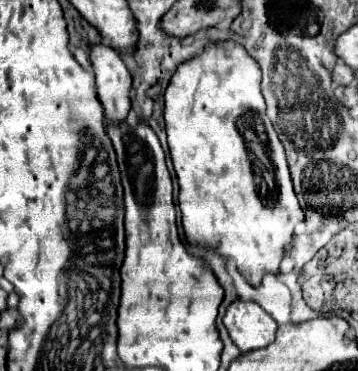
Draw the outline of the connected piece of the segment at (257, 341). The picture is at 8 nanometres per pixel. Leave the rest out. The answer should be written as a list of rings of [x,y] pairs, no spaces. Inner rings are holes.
[[[236,299],[226,315],[224,325],[230,333],[230,339],[240,347],[242,353],[268,347],[276,335],[276,321],[254,301]]]

